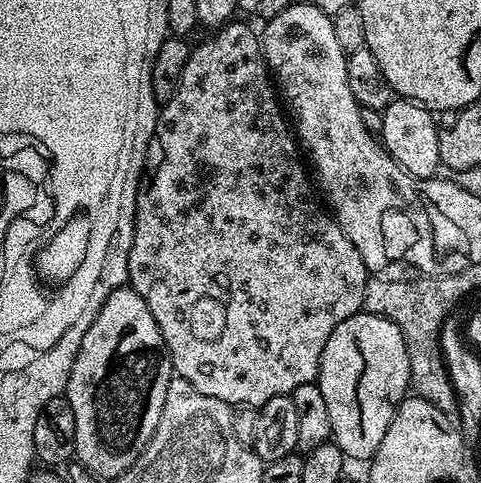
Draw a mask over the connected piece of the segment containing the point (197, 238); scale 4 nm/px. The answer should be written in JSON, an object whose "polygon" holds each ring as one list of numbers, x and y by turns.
{"polygon":[[233,20,226,26,213,29,209,34,212,35,205,42,189,49,178,92,174,92,171,100,163,103,158,110,156,133,148,143,146,169,142,174,144,183,139,183,136,191,134,244,130,244,128,282,132,290,138,292,142,300,146,300,146,308,150,308,150,316,154,316,172,358,172,369,179,377,194,384,198,392,214,396,214,400,222,400,227,406,259,408,266,404,266,400,274,400,274,396,291,396,294,388,302,388,302,384,310,384,319,379,322,348,326,348,330,332,334,332,342,320,364,310,364,293,370,272,366,264,362,264,358,248,350,244,336,219,323,205,320,207,312,195,313,183,309,171,306,166,304,171,304,166,300,163,301,151,297,139,290,129,286,114,284,119,284,114,280,111,281,99,268,64,264,61,257,31,252,31,244,22]]}

